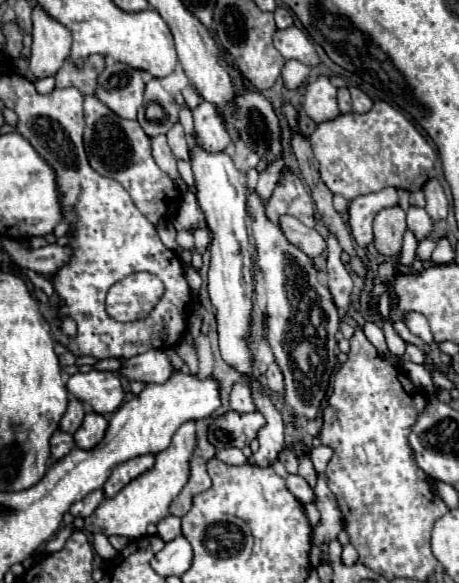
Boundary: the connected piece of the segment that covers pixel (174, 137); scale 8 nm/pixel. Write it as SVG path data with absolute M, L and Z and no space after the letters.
M176 123L170 131L168 131L168 145L172 149L172 153L176 155L176 159L188 159L188 145L186 145L186 137L184 137L184 129L180 123Z

